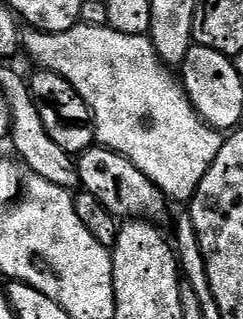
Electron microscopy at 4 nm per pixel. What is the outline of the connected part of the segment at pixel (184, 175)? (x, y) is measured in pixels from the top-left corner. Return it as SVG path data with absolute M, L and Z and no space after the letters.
M77 23L71 30L63 30L62 32L39 32L29 30L23 36L23 52L29 55L31 59L37 63L38 69L46 72L54 72L63 78L67 78L67 82L71 82L71 86L75 86L75 90L79 90L79 94L87 102L87 106L93 111L93 127L97 130L96 143L103 148L109 148L113 152L118 152L127 157L131 162L135 162L135 166L139 166L139 170L143 170L143 174L147 174L147 178L151 178L151 182L155 182L155 186L161 192L165 193L170 201L185 200L192 201L193 195L199 190L199 182L203 182L203 178L207 174L207 170L211 166L211 162L215 162L215 158L221 149L222 133L209 125L208 122L201 119L193 108L193 103L189 101L189 96L185 92L185 86L181 83L176 75L173 76L170 69L159 58L159 54L155 50L153 41L148 36L132 36L131 34L119 34L108 26L100 28L99 26L87 26L86 24Z

